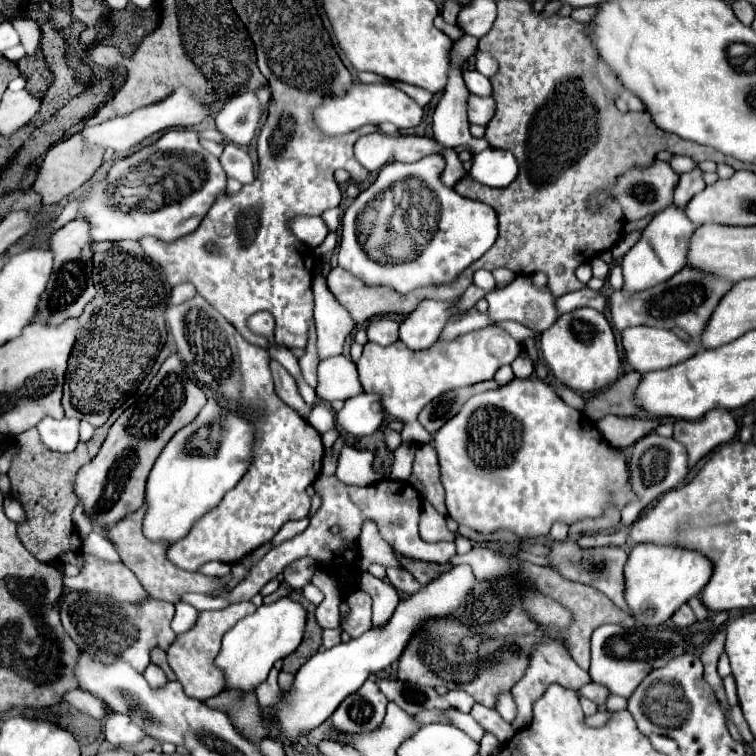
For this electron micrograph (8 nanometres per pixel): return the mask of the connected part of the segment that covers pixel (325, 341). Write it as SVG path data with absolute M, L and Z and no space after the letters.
M320 263L312 280L312 292L316 300L316 308L314 308L316 334L318 334L316 350L318 350L318 358L324 360L328 356L342 354L344 340L356 324L352 322L344 306L338 304L336 296L332 296L332 292L328 290Z

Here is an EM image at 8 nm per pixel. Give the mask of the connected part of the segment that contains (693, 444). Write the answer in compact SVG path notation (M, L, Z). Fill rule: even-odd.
M714 408L706 412L706 416L702 416L698 422L674 422L674 440L686 446L690 466L694 466L712 448L730 442L736 436L736 432L738 424L732 412L726 408Z

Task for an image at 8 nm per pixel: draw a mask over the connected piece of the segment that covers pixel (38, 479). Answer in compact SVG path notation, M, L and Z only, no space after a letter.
M36 428L14 436L14 444L18 448L18 454L10 464L8 478L12 482L14 498L20 500L26 512L26 524L18 526L18 538L40 562L52 562L64 552L80 552L82 540L72 524L72 512L78 504L72 482L76 472L86 462L90 462L90 456L86 458L86 444L80 442L76 450L68 454L52 452L42 444Z

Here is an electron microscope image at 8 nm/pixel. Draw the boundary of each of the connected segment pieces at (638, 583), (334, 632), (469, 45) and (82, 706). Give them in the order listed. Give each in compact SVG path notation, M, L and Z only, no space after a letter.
M654 544L634 546L624 566L624 576L626 576L624 598L636 624L660 626L666 620L670 620L672 614L682 604L686 604L692 596L700 594L700 590L710 580L710 572L712 572L710 562L698 552L670 548L670 546L654 546Z
M324 629L322 633L322 645L324 648L332 648L333 646L341 642L342 630L336 629Z
M462 36L458 42L454 42L454 46L452 46L452 56L451 62L454 64L460 65L463 64L472 54L476 54L476 44L478 44L478 40L476 38L472 38L472 36Z
M76 688L74 692L68 692L68 694L64 696L64 700L66 700L68 704L72 704L76 710L80 710L82 714L88 714L88 716L98 718L98 720L102 720L102 718L106 716L106 712L108 712L106 704L104 704L100 698L92 696L92 694L86 692L86 690L80 690L80 688Z

